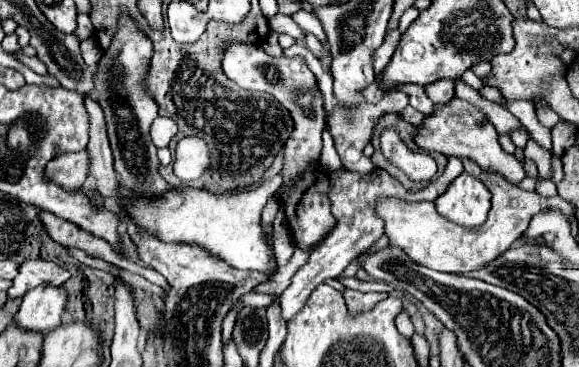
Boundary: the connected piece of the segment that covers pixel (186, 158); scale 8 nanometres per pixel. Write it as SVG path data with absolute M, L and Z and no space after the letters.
M185 137L177 145L173 171L181 181L199 179L209 167L209 147L199 137Z

